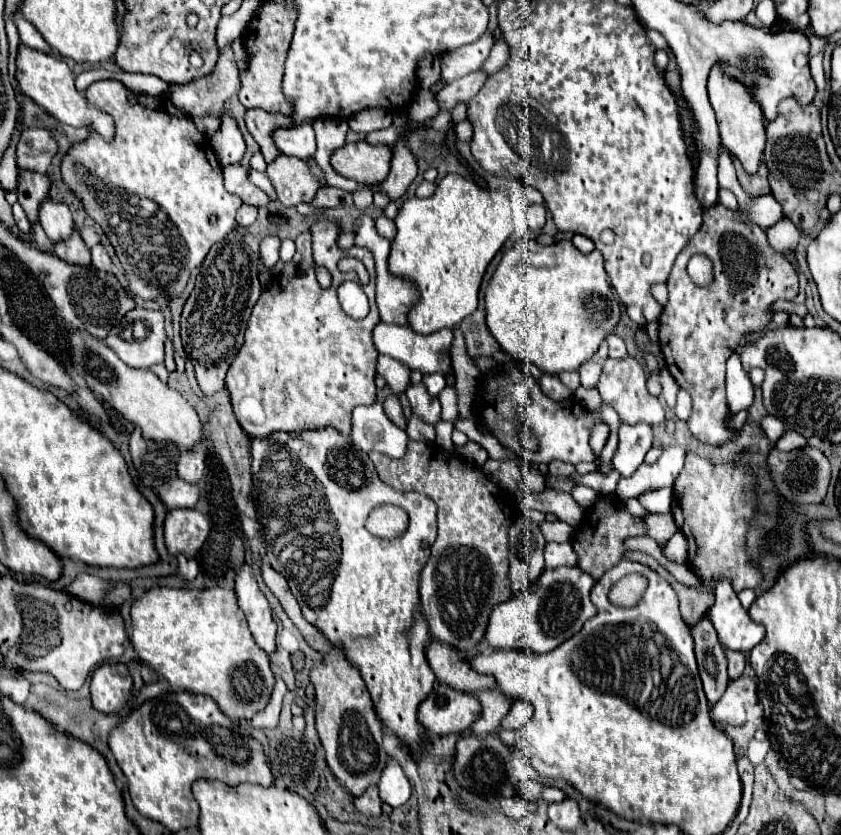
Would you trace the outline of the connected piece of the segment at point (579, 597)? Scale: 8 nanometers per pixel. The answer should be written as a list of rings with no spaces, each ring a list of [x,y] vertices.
[[[580,567],[544,569],[542,581],[538,581],[538,585],[530,589],[530,593],[522,593],[520,597],[512,597],[510,601],[496,605],[484,635],[486,643],[494,649],[532,651],[536,655],[550,653],[574,633],[578,633],[584,621],[594,617],[596,609],[590,601],[594,583],[596,581]]]

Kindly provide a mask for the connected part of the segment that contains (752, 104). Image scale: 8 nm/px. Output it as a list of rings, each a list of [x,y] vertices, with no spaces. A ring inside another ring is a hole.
[[[716,63],[710,71],[708,95],[710,95],[710,103],[716,111],[722,145],[734,157],[738,157],[742,161],[742,165],[748,173],[756,173],[758,165],[762,161],[764,147],[766,147],[766,127],[764,127],[764,113],[760,109],[760,103],[754,99],[754,95],[750,93],[750,89],[742,81],[730,77],[724,71],[722,63]]]

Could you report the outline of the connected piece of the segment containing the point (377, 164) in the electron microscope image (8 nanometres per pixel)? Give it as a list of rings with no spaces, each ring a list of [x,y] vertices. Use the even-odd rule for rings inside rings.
[[[366,141],[346,143],[330,155],[332,169],[356,183],[378,185],[386,179],[392,151],[388,147],[372,147]]]

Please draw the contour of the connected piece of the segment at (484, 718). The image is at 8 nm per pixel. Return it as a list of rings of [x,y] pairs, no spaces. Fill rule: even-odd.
[[[492,689],[490,693],[478,693],[478,701],[482,705],[480,719],[470,727],[474,735],[488,735],[496,733],[500,729],[502,719],[510,711],[510,699],[506,699],[498,689]]]

